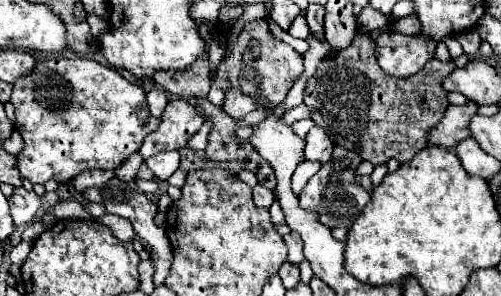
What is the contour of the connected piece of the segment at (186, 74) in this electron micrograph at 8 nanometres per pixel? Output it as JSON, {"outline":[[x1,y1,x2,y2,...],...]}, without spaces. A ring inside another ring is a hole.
{"outline":[[205,53,199,57,191,67,183,71,167,71,167,73,155,73,155,83,167,89,169,93,175,93,187,101,193,97,207,97,211,83,209,83,209,55]]}

